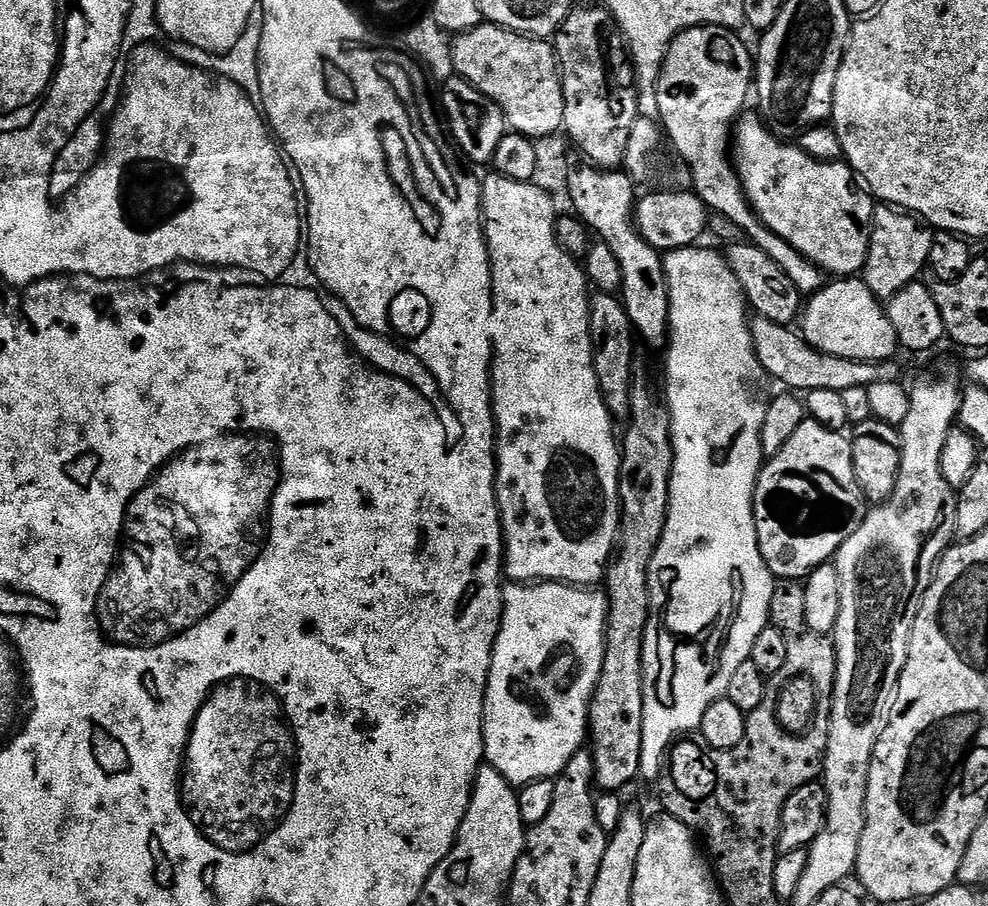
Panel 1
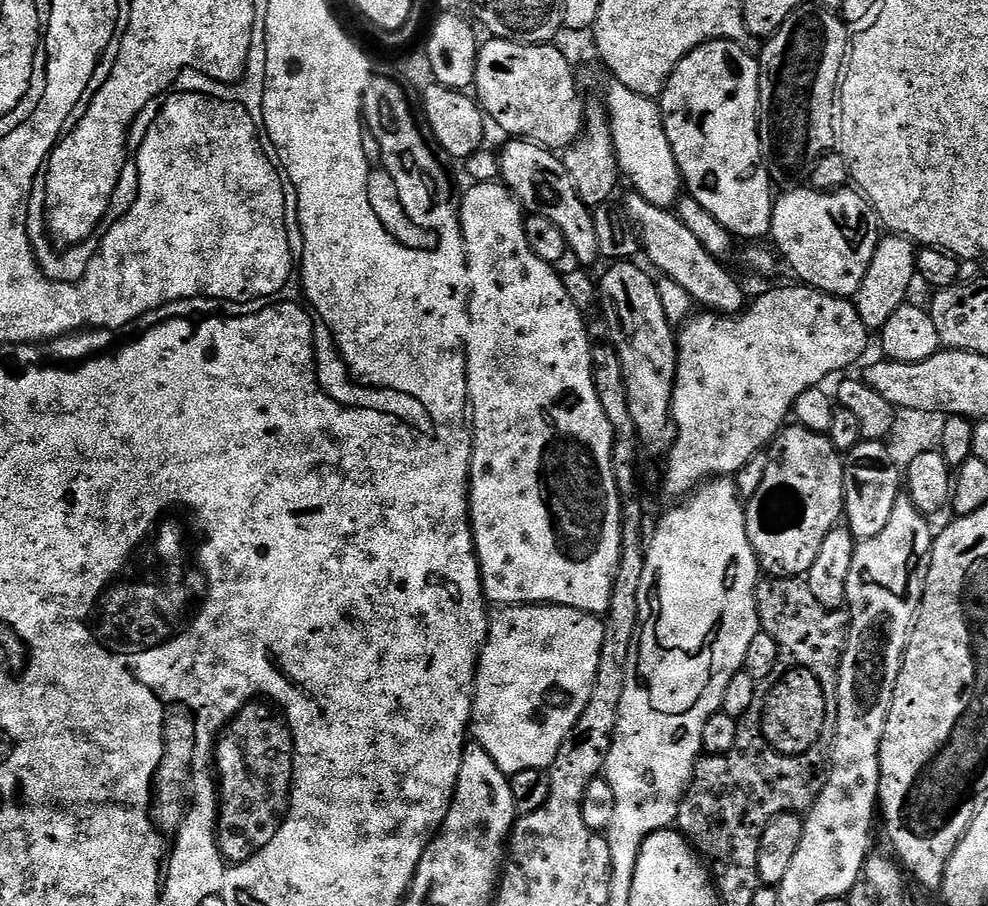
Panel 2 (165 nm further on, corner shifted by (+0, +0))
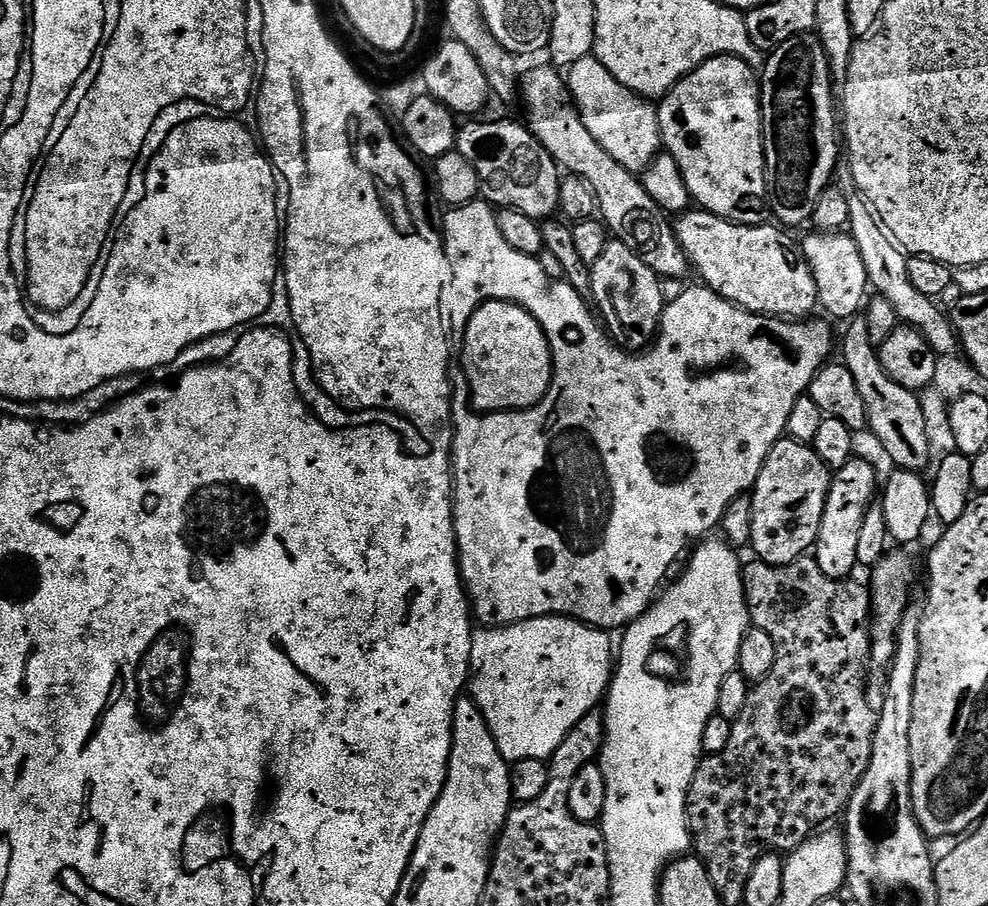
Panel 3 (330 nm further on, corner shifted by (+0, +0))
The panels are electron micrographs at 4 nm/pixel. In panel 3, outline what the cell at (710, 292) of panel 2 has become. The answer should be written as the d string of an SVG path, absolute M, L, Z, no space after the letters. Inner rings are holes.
M547 67L534 69L525 80L524 77L522 80L522 100L524 96L524 112L528 115L528 120L526 119L528 131L551 154L553 160L565 173L586 178L586 182L590 182L594 186L598 197L599 219L604 221L605 228L615 239L630 246L630 250L634 250L634 254L638 254L642 258L642 262L646 262L646 266L650 266L650 270L654 270L657 276L661 278L687 277L687 272L690 272L688 256L680 248L673 221L657 206L654 198L650 198L650 194L646 194L643 179L626 169L620 162L616 162L594 140L594 135L590 134L586 128L586 123L583 122L578 108L573 103L567 79L555 67Z

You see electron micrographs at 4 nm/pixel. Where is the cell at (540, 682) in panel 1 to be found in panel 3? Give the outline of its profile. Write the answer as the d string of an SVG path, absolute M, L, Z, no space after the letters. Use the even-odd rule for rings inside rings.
M539 616L523 620L517 624L506 624L503 626L488 626L483 630L477 631L472 638L472 667L470 669L470 696L480 705L482 714L490 726L490 734L496 739L496 745L505 760L515 762L534 758L535 760L547 761L562 746L566 734L586 718L586 714L593 711L605 699L608 686L612 683L614 675L614 640L607 631L602 628L593 628L591 624L583 624L581 620L574 620L570 616Z

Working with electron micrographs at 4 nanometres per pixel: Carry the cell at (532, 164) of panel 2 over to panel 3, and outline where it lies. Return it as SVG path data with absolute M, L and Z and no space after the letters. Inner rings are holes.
M492 120L489 124L472 123L476 122L465 123L468 125L466 125L465 128L463 125L463 127L457 131L455 151L460 152L462 154L462 158L466 158L466 162L470 162L470 166L474 166L474 170L478 174L478 178L480 179L482 185L483 199L487 200L489 204L495 206L497 209L513 208L514 210L518 210L522 214L526 214L530 218L534 218L535 220L539 220L541 222L555 217L560 207L560 182L562 179L562 172L556 161L553 160L551 154L549 154L548 151L540 145L540 143L536 140L536 137L528 131L527 127L525 127L523 123L515 124L512 120Z

